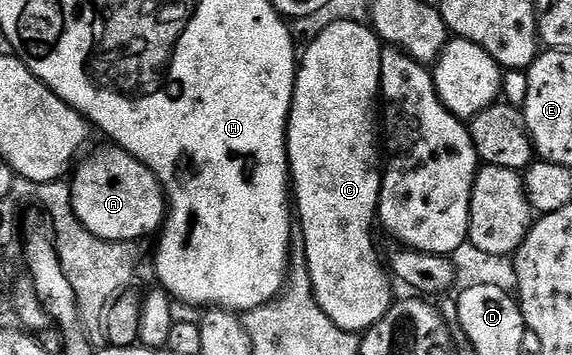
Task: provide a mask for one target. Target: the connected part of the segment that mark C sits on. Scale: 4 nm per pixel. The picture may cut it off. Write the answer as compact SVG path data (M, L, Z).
M336 22L330 24L322 33L316 37L313 37L311 41L307 44L308 51L303 51L302 57L298 62L298 69L296 72L296 87L292 93L292 111L288 113L288 169L290 171L290 186L294 191L294 210L300 213L300 226L298 222L298 230L304 233L304 239L302 239L302 245L304 251L306 252L306 260L308 261L308 275L312 281L312 293L316 296L316 303L322 308L322 312L326 312L326 316L330 316L330 320L334 320L334 324L338 324L338 328L343 330L351 330L353 332L366 332L374 324L378 324L378 320L382 320L382 316L386 316L386 312L391 308L394 295L392 295L393 283L390 281L389 271L386 269L385 263L376 255L376 246L372 243L372 222L377 221L378 211L380 208L380 179L382 177L382 150L378 145L378 99L381 97L380 93L380 56L382 53L382 43L379 38L376 37L375 30L372 29L371 25L365 24L363 22Z

